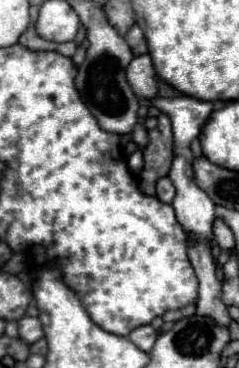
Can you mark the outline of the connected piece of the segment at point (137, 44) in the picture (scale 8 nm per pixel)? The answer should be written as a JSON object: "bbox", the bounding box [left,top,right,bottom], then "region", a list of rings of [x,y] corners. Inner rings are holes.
{"bbox":[125,25,147,53],"region":[[[133,25],[129,29],[129,33],[125,35],[125,41],[127,45],[131,45],[131,51],[133,53],[147,53],[147,45],[145,45],[145,35],[141,31],[139,25]]]}

